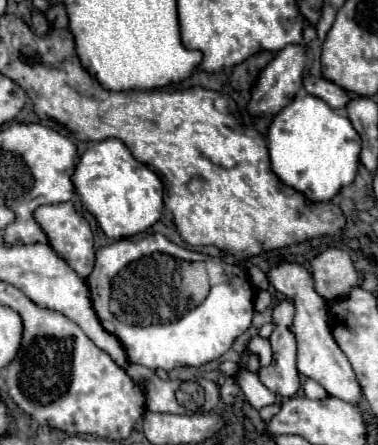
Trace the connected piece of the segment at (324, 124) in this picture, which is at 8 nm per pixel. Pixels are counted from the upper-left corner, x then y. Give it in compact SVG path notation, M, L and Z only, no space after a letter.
M306 95L294 99L272 121L268 131L272 171L284 185L298 189L308 201L330 201L358 173L360 137L342 113L330 109L322 99Z

